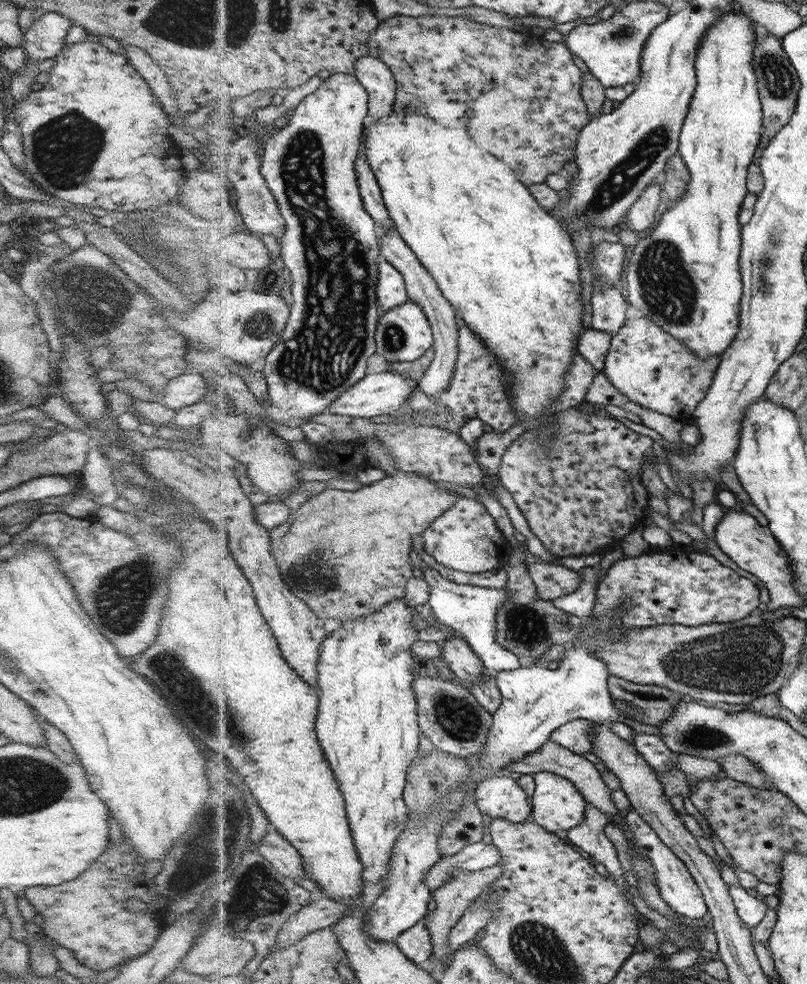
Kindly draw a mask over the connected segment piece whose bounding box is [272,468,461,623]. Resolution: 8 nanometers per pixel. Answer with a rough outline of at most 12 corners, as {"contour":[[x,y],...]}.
{"contour":[[402,468],[272,531],[288,586],[344,623],[407,597],[458,492]]}

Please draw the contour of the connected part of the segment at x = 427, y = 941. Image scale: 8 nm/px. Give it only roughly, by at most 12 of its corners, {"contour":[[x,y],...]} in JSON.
{"contour":[[424,921],[407,930],[397,944],[418,964],[435,953]]}

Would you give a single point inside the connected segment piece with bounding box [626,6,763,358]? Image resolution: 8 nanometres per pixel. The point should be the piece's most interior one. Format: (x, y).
(685, 275)

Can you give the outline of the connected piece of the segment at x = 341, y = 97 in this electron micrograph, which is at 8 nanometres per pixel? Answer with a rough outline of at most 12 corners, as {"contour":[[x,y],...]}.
{"contour":[[332,74],[262,142],[293,282],[267,356],[302,426],[378,353],[371,94]]}

